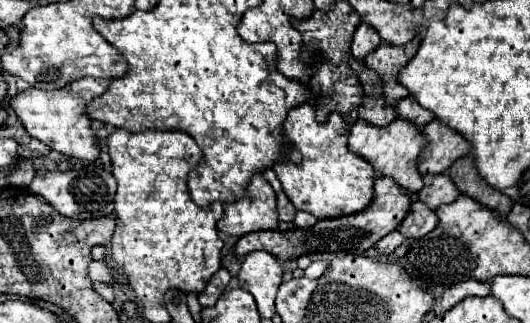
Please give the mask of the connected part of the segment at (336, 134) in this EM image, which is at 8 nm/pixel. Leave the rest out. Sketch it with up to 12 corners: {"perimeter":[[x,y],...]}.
{"perimeter":[[290,109],[282,133],[302,161],[272,169],[316,219],[370,203],[374,169],[348,151],[340,113]]}

